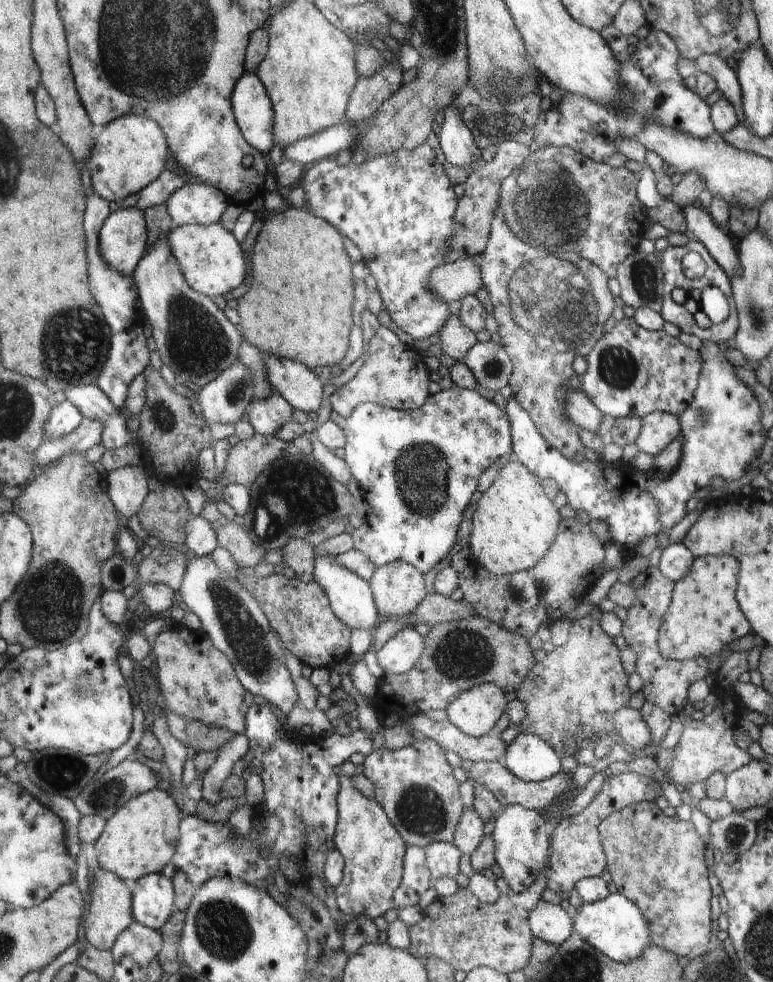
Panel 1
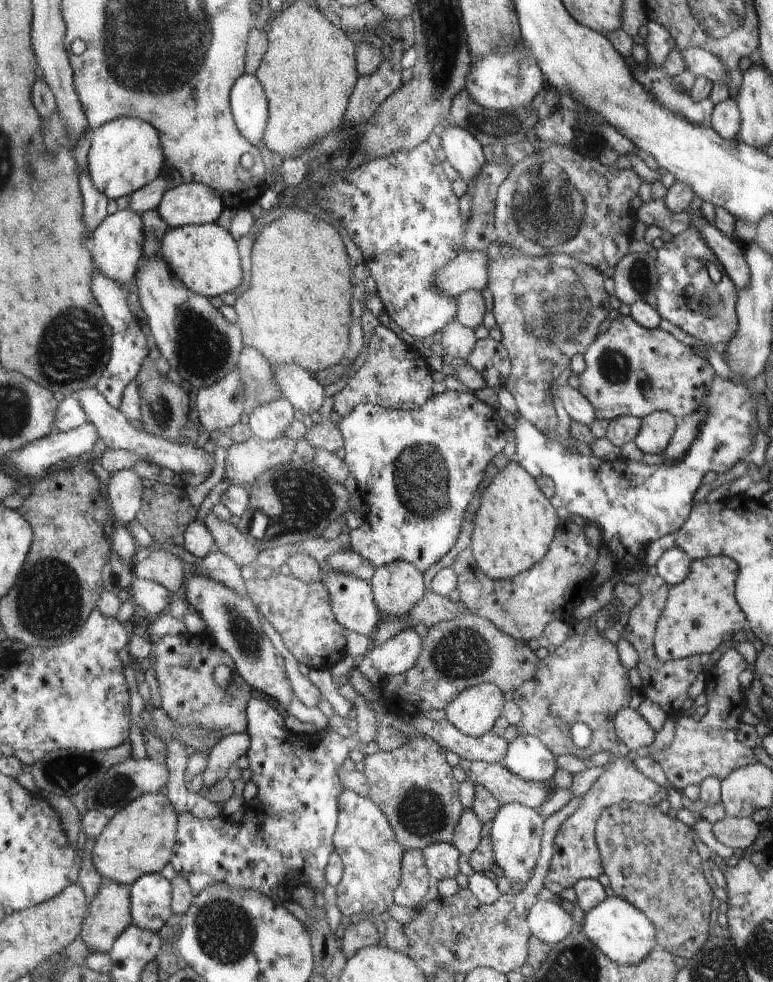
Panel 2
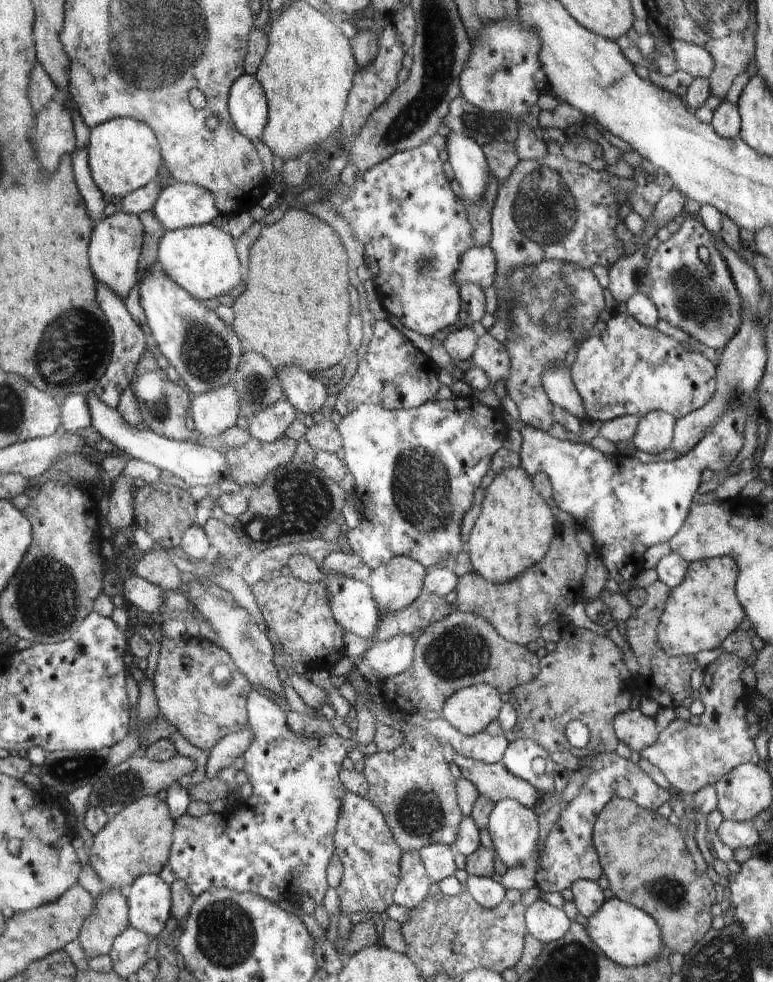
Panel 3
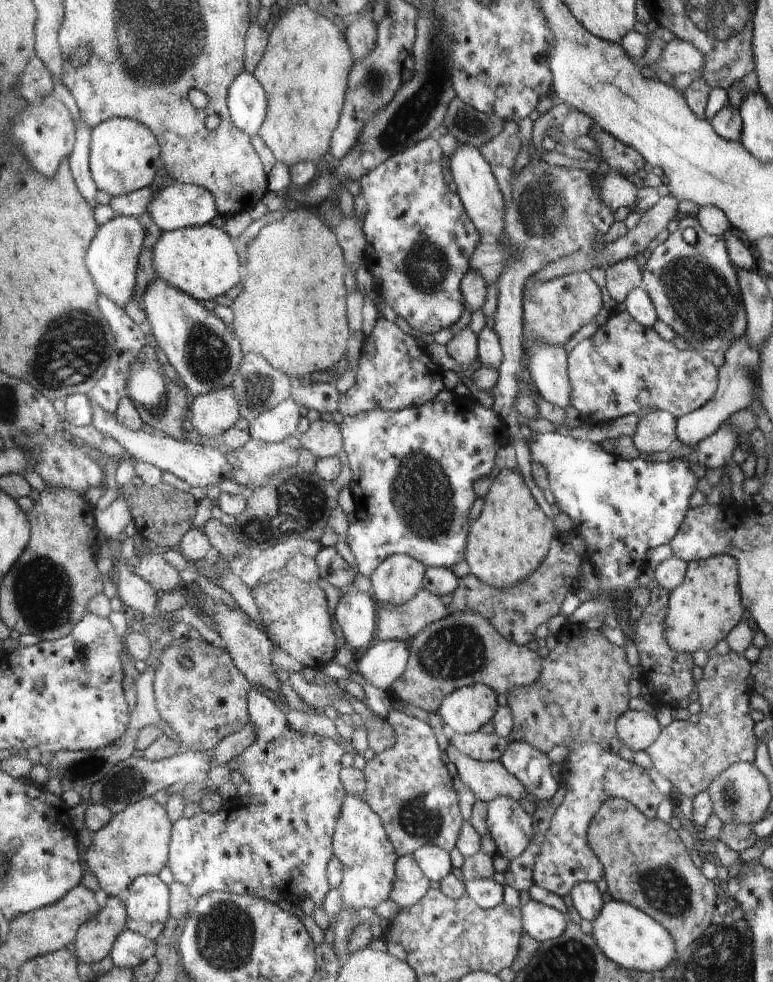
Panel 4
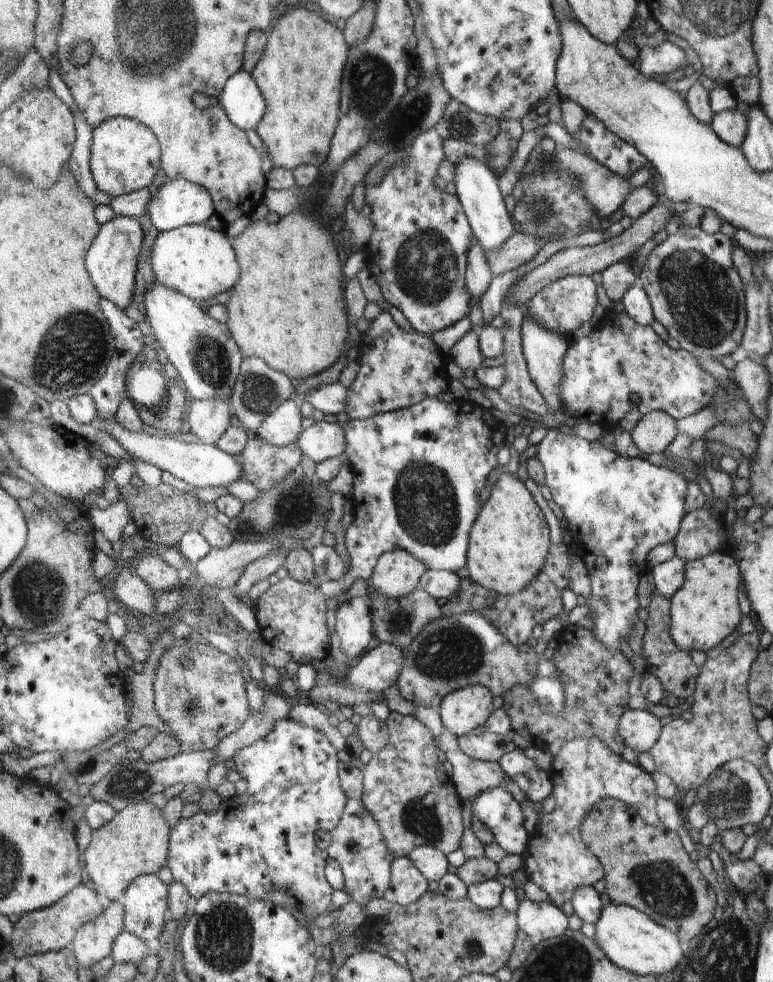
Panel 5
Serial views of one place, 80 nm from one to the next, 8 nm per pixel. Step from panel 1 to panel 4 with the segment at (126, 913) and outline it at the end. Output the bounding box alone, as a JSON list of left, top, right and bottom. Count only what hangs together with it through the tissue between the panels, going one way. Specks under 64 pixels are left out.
[76,897,127,964]

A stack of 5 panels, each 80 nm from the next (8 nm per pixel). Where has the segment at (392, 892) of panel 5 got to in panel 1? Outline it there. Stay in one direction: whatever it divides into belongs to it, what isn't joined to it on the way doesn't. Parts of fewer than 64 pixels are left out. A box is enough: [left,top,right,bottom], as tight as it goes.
[394,846,431,909]

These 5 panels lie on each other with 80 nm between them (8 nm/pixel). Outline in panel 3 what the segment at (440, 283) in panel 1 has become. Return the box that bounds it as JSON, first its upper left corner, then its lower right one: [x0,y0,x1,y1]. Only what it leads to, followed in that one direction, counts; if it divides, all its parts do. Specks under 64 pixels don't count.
[456,245,497,289]

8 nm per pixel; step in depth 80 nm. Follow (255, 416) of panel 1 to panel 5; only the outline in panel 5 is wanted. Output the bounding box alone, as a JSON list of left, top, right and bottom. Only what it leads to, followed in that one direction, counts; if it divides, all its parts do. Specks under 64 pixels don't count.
[255,400,304,446]

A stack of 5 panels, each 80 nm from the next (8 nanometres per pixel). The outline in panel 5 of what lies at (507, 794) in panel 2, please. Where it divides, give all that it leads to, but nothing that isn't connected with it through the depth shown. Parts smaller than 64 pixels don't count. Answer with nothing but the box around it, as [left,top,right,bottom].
[437,729,510,800]

